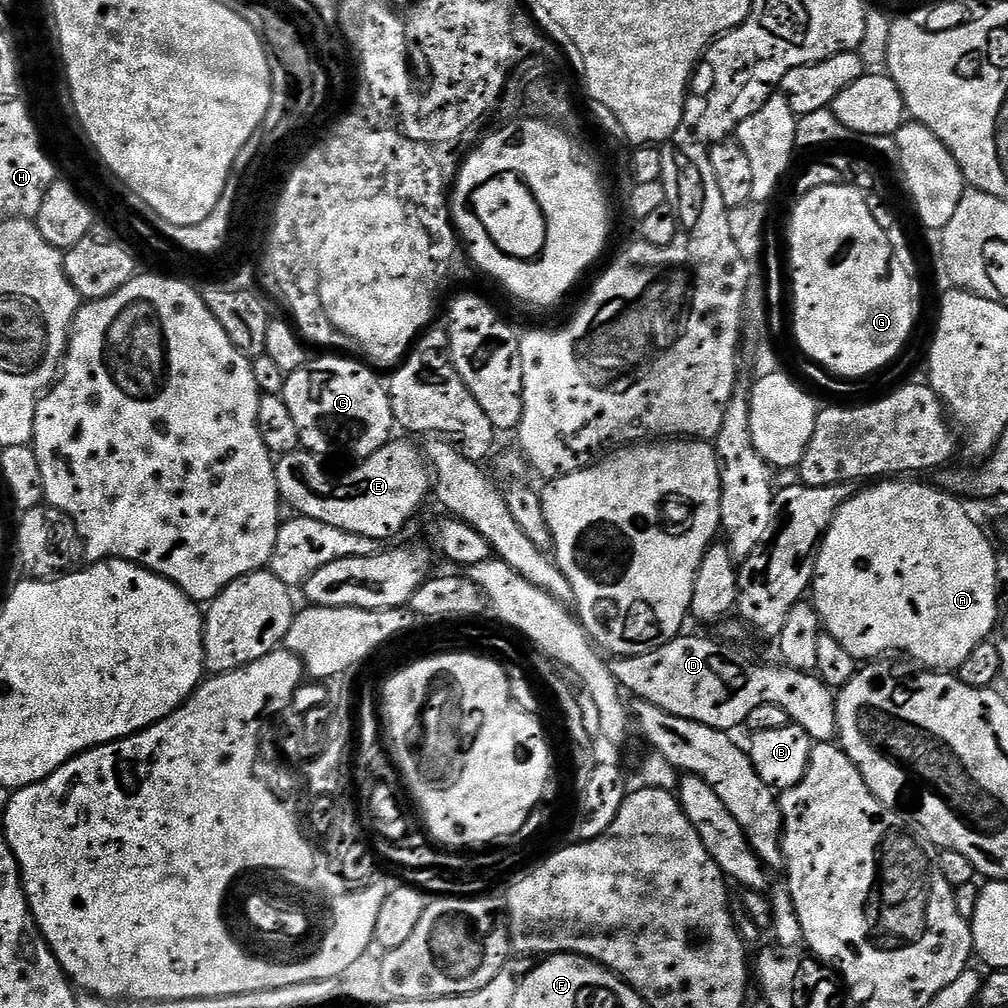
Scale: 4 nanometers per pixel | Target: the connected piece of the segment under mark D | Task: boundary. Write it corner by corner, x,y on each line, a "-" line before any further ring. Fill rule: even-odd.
681,634
675,636
668,644
662,644
658,648
651,648
648,652
643,652
640,656
617,656
611,661
610,667
614,678
620,684
621,689
625,693
633,692
637,697
637,701
653,704
658,706
664,712
674,714
678,718
686,718
687,720
693,720
699,724
705,724
711,728
718,729
719,732
728,732
739,726
747,725
750,714
756,707
763,704
769,704
770,706
782,706
782,710
786,710
789,721
798,725
802,730
806,730
806,734
810,734
810,738
816,744
830,744
837,739
838,736
838,710
836,709
837,693
828,684
821,682
820,677
810,672
799,672
793,668
787,666
779,666
775,668
772,664
755,664
748,656
743,656
736,648
731,648
728,644
719,644
716,640
707,640
704,636
687,636
687,634

